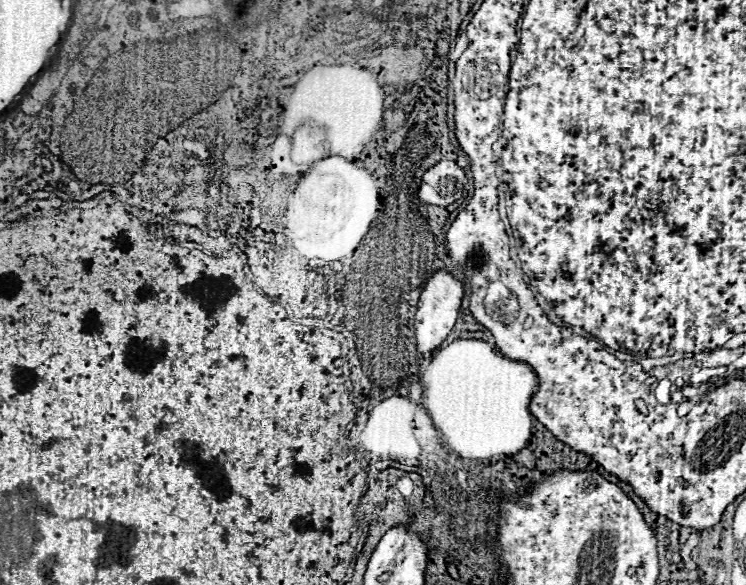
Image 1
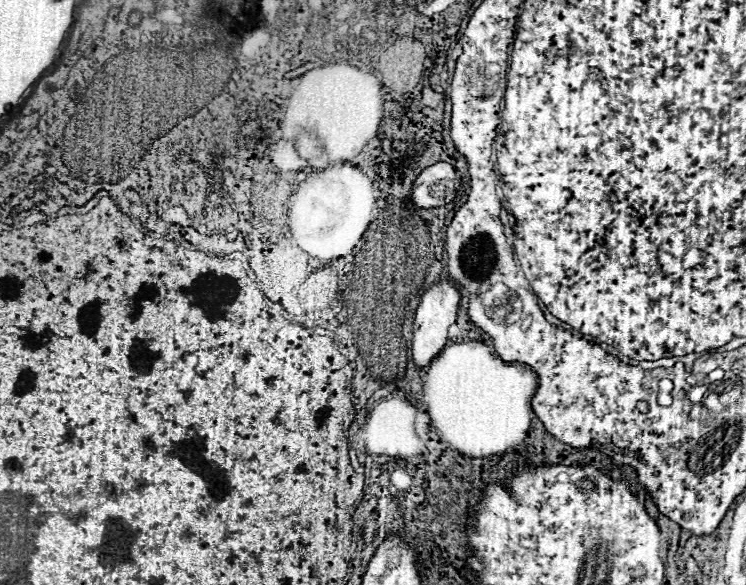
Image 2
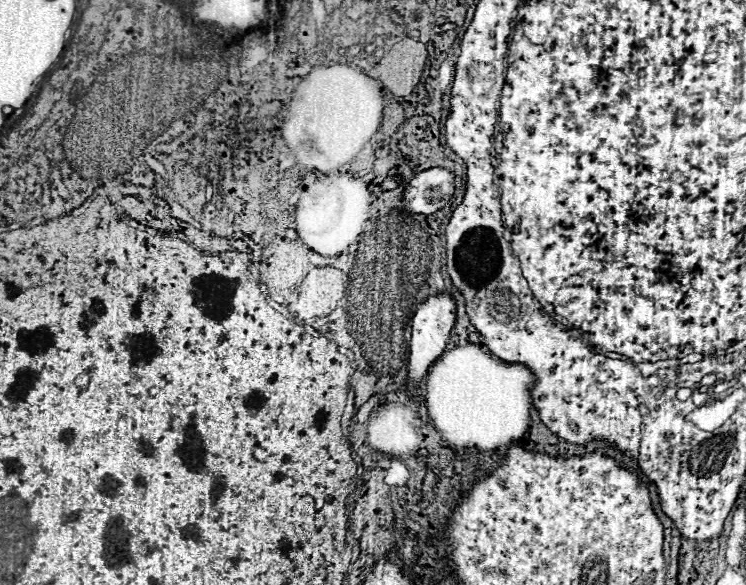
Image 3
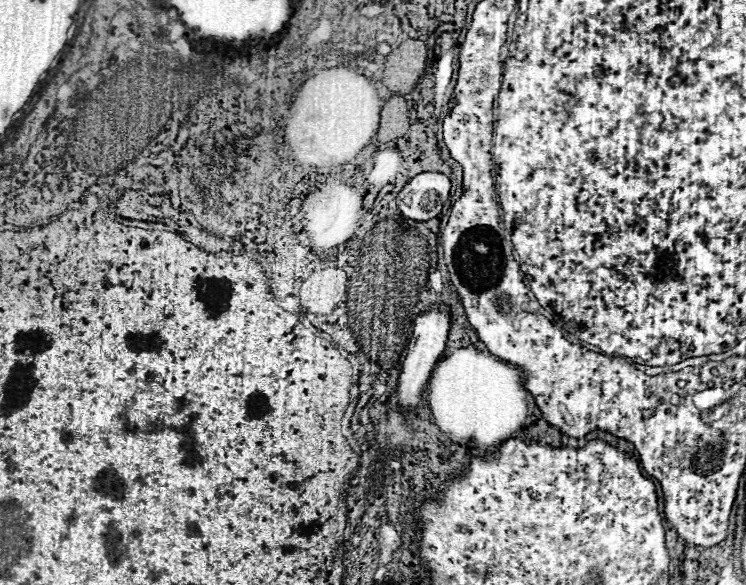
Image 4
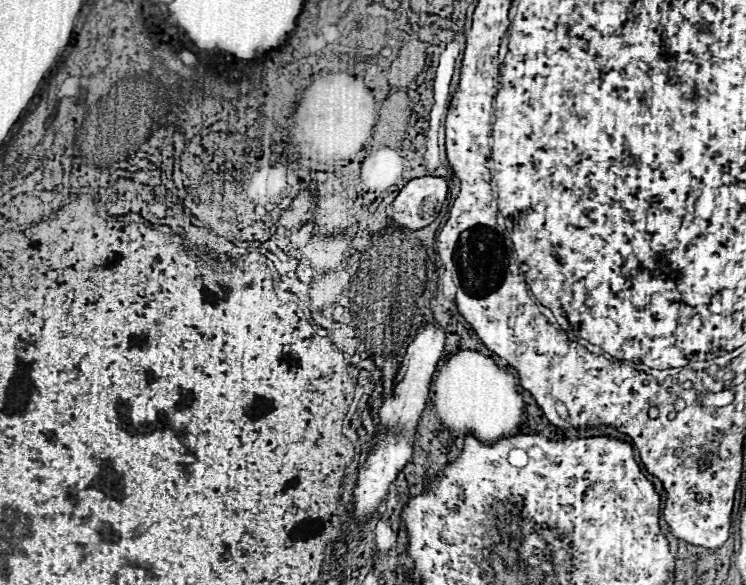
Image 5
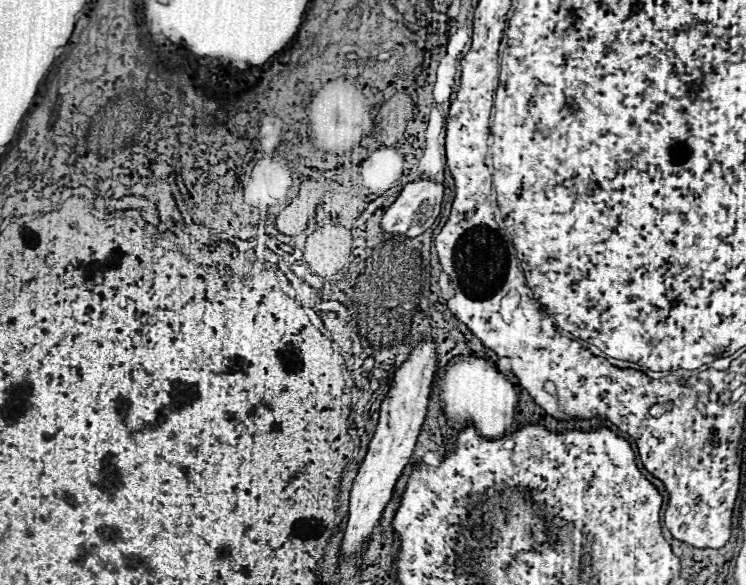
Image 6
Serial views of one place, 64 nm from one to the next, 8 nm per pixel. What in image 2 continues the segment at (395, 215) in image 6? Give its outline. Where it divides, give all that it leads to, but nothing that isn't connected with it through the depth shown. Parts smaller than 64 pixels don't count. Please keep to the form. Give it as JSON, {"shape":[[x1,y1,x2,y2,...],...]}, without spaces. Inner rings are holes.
{"shape":[[438,162,422,170,418,180,412,186,412,202,418,208,436,208,446,206,456,198,460,178,452,164]]}

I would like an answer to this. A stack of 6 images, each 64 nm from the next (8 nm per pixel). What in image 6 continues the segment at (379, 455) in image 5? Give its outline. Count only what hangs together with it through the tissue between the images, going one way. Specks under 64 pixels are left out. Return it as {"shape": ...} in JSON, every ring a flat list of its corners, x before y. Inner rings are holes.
{"shape":[[434,338,420,340,412,348,406,362,394,374,392,388,380,406,380,420,376,426,376,434,370,440,368,454,362,460,362,466,358,470,358,476,356,476,352,492,350,492,350,518,348,518,348,526,346,526,344,542,342,542,342,550,340,550,340,554,344,554,344,556,352,556,352,554,360,552,362,544,366,542,366,538,370,536,372,528,376,526,378,518,382,516,382,510,390,500,390,494,394,490,398,476,402,474,404,466,410,462,418,432,420,432,424,416,426,416,430,384,434,378,436,358,438,358,436,348,438,346,436,346]]}

